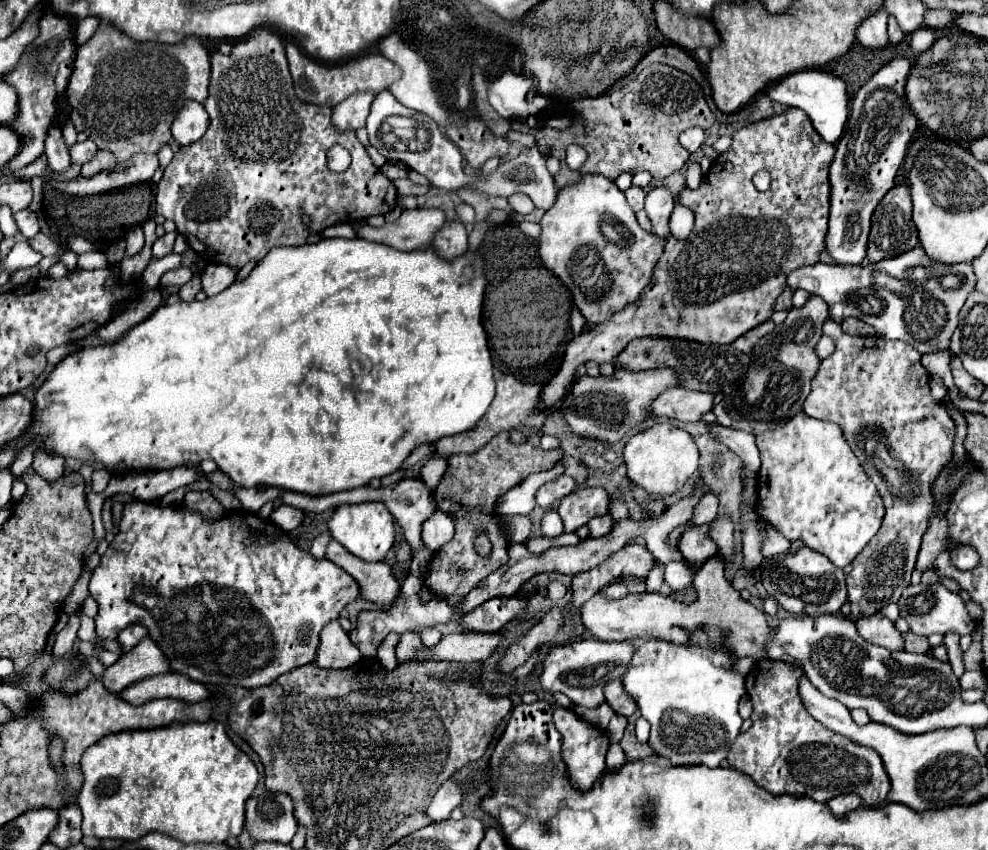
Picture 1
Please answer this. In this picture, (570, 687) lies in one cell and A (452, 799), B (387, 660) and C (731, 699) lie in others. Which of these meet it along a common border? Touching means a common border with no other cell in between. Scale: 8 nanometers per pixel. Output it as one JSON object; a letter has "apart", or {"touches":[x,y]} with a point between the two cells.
{"A":"apart","B":"apart","C":{"touches":[628,661]}}

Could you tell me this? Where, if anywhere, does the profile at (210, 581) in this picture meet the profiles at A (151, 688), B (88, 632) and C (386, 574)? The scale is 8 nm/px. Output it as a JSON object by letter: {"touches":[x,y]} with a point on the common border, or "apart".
{"A":{"touches":[189,677]},"B":{"touches":[95,630]},"C":{"touches":[347,573]}}

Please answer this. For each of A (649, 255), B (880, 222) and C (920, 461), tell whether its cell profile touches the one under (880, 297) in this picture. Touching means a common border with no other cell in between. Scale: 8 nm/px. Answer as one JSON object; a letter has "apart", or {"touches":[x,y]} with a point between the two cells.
{"A":"apart","B":{"touches":[895,256]},"C":{"touches":[901,341]}}

